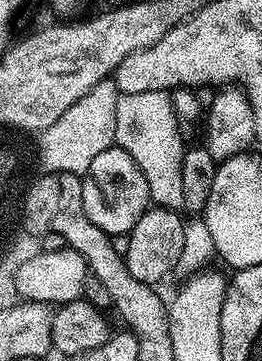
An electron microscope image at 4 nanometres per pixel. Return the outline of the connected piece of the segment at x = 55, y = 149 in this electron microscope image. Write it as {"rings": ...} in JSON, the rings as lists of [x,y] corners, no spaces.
{"rings":[[[114,79],[97,82],[97,86],[93,86],[85,98],[77,98],[77,102],[73,102],[73,106],[53,122],[53,126],[43,129],[38,137],[37,151],[49,172],[86,174],[93,158],[97,158],[101,150],[112,148],[117,130],[117,98],[120,95]]]}

